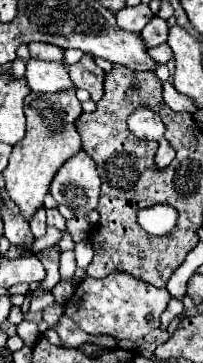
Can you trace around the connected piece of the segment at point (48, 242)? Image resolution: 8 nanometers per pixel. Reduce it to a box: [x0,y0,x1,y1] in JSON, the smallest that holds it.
[32,227,62,253]

